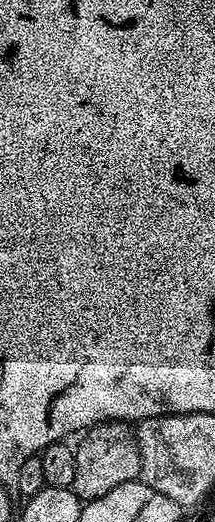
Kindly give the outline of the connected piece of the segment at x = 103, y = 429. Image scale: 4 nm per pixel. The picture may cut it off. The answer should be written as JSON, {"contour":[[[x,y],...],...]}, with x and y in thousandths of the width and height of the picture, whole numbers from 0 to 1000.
{"contour":[[[479,810],[395,824],[381,847],[358,847],[353,918],[340,939],[367,960],[442,960],[465,948],[558,933],[600,921],[633,921],[660,910],[660,874],[628,824],[586,810]]]}

